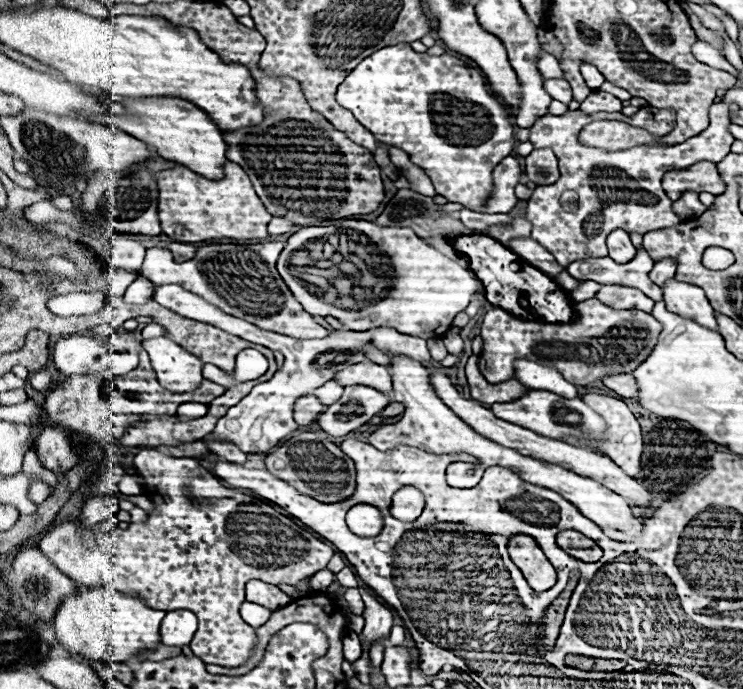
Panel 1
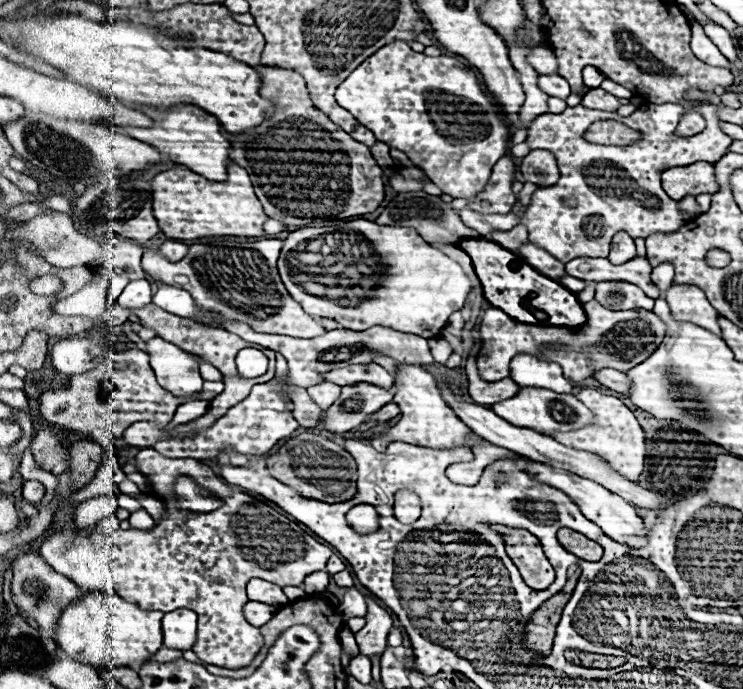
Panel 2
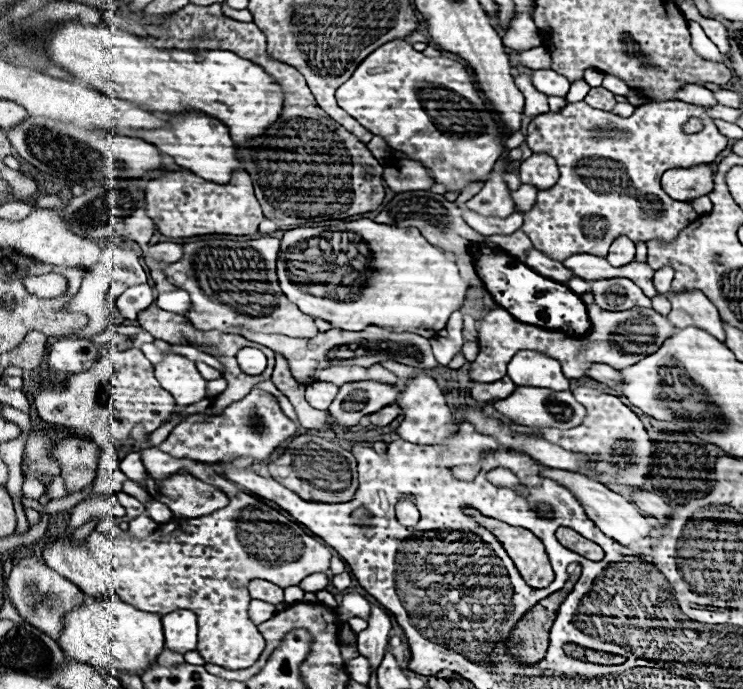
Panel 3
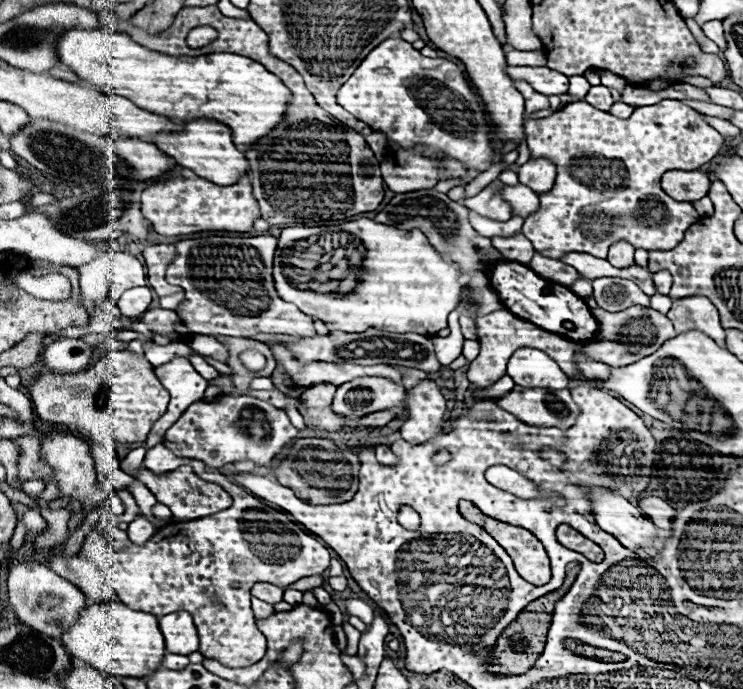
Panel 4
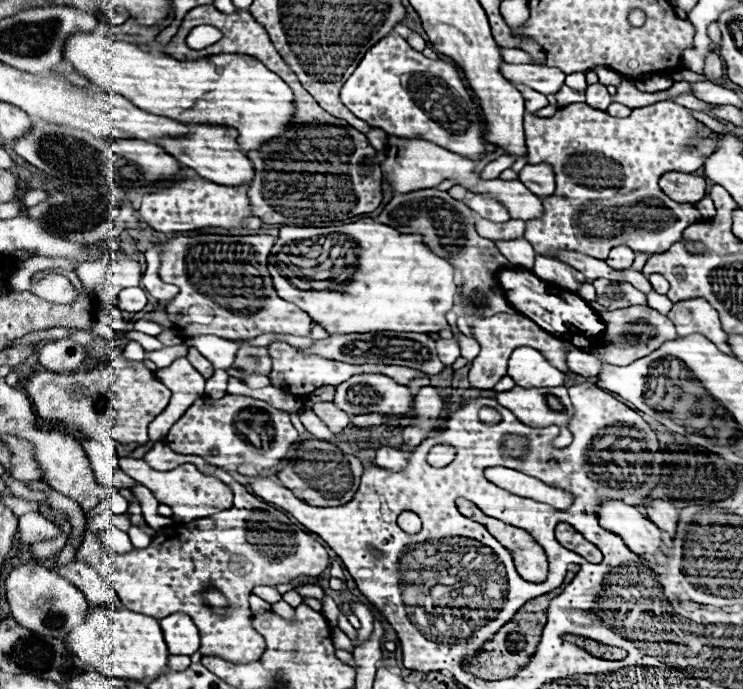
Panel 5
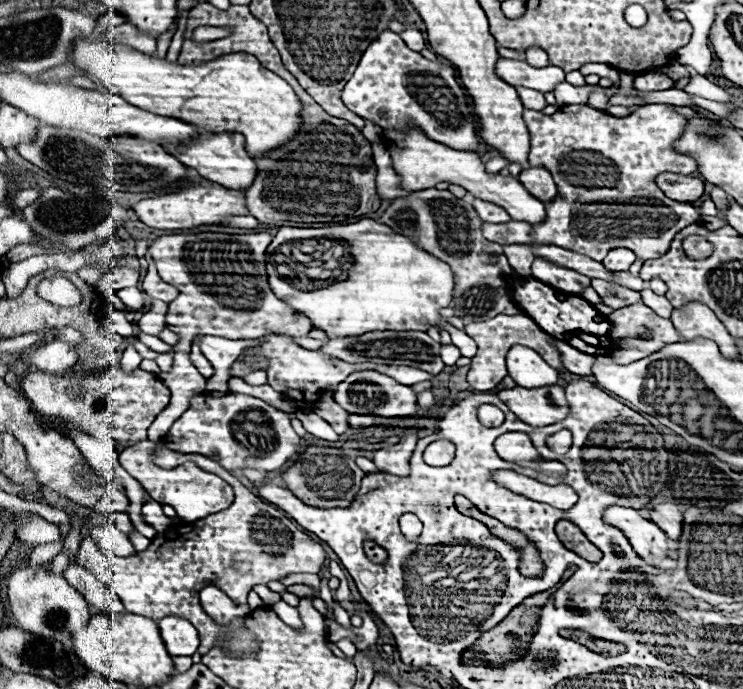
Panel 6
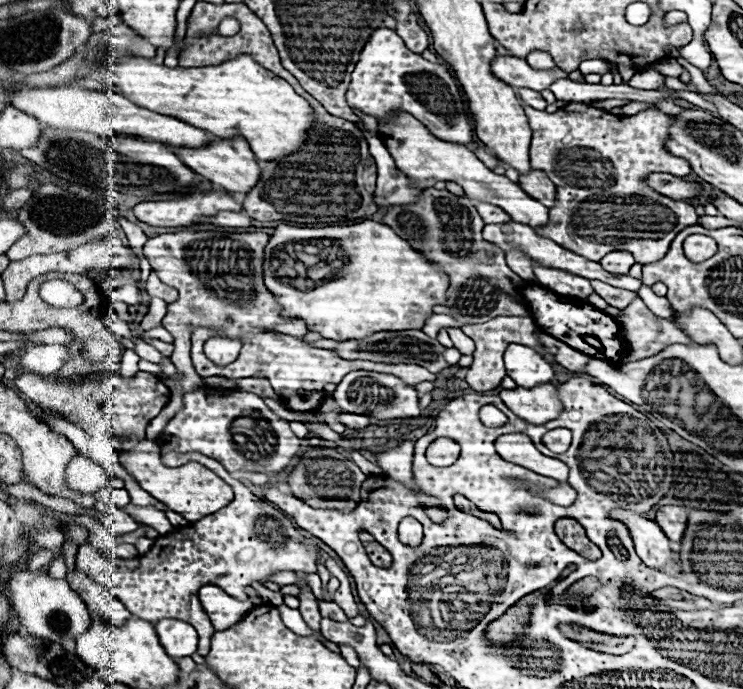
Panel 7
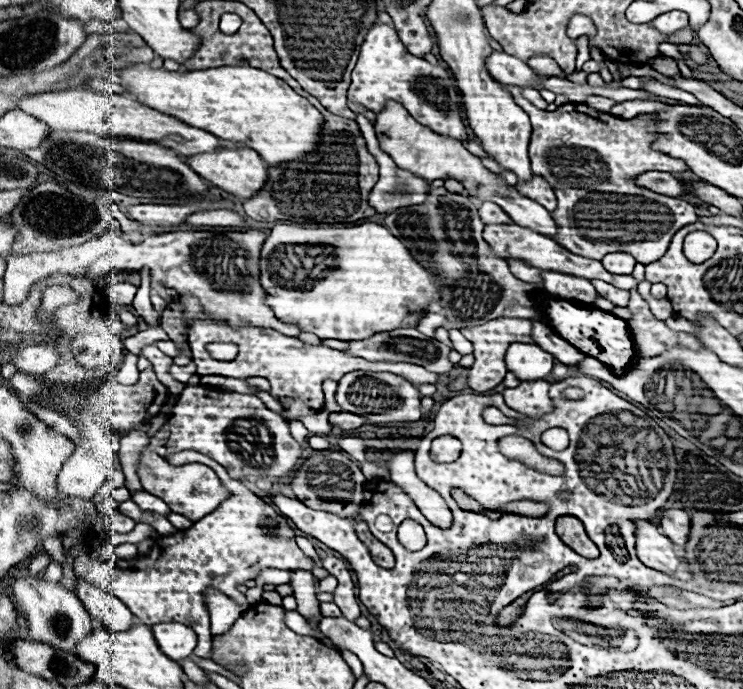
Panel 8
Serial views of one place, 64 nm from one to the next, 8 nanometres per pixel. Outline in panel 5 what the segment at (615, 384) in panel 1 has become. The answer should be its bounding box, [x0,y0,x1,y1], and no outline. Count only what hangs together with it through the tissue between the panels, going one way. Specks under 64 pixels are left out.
[566,344,602,376]

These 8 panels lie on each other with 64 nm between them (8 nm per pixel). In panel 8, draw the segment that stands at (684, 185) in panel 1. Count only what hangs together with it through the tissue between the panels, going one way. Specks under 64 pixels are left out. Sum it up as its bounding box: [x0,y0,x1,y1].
[634,172,684,196]

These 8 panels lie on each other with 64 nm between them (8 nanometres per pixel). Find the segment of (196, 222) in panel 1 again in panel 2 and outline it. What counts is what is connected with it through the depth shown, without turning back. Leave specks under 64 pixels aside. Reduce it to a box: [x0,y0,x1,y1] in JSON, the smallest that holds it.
[152,164,268,240]

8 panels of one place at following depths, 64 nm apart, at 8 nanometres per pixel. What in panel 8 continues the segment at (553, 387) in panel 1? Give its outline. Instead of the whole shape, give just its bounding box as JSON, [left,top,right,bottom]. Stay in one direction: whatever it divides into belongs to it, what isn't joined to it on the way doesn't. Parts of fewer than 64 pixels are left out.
[506,342,554,380]

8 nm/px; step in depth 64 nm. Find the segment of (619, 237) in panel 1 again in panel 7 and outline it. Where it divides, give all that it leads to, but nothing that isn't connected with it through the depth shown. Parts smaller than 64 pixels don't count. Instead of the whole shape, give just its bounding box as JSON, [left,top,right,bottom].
[600,252,636,274]

